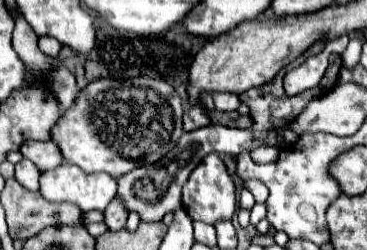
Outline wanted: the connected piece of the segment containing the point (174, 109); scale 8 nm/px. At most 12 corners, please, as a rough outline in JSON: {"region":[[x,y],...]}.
{"region":[[95,78],[51,128],[63,160],[119,178],[183,134],[165,80]]}

